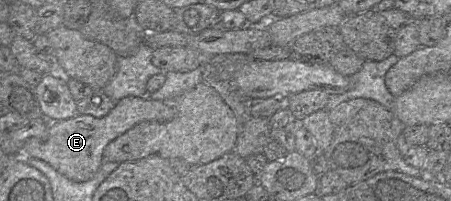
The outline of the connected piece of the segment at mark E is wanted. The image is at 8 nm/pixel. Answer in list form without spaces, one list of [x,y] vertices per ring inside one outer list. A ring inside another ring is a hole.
[[[127,96],[118,100],[103,117],[77,114],[70,119],[50,122],[45,135],[26,142],[22,157],[43,160],[69,180],[85,182],[93,178],[103,164],[104,149],[111,141],[141,122],[168,122],[175,116],[176,108],[171,101]]]

